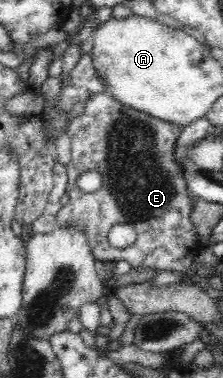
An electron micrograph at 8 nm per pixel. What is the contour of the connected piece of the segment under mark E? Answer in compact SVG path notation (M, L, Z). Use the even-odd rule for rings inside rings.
M107 90L93 95L84 102L85 108L82 114L73 118L67 127L72 144L71 159L66 166L69 202L56 214L57 225L81 227L96 261L106 263L106 261L124 260L134 269L149 267L158 273L176 271L181 273L183 280L188 278L194 257L203 248L191 220L193 196L188 193L181 167L173 156L182 127L126 107L117 102ZM88 170L96 170L102 174L102 187L96 193L82 193L77 186L77 177ZM118 223L131 225L137 231L137 238L130 247L116 251L111 246L107 233Z

